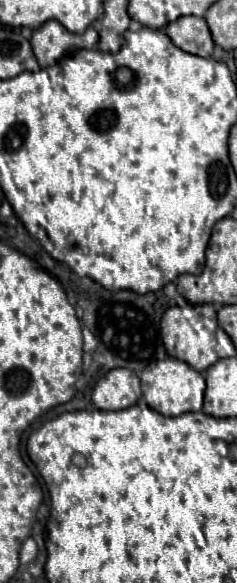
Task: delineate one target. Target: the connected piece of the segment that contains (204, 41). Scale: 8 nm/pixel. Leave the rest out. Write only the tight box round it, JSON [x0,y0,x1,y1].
[166,16,214,58]

